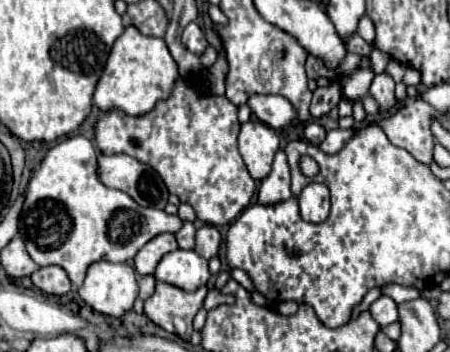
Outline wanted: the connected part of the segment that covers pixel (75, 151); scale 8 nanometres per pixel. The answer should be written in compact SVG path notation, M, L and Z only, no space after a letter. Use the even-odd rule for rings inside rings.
M83 135L63 139L47 153L29 179L19 217L19 235L31 259L41 267L63 267L75 287L83 285L91 263L131 261L147 241L161 233L177 233L181 227L183 221L177 215L139 207L127 193L99 183L97 151Z

